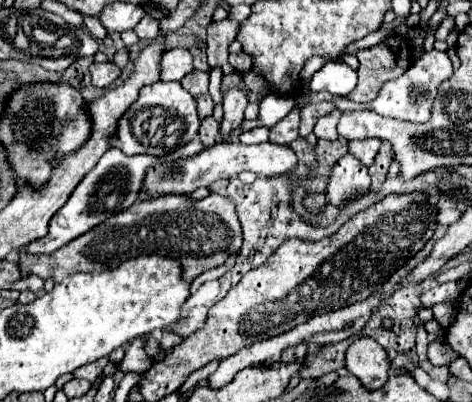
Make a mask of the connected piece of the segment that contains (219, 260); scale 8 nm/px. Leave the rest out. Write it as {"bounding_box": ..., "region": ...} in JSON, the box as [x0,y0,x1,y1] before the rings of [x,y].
{"bounding_box":[20,193,242,283],"region":[[[210,193],[206,199],[200,201],[190,201],[188,195],[160,195],[160,199],[148,199],[148,201],[140,201],[134,203],[130,209],[126,209],[124,213],[112,215],[110,219],[106,219],[104,223],[100,223],[98,227],[90,229],[88,233],[76,237],[74,241],[70,241],[68,245],[56,249],[54,253],[48,255],[32,255],[26,251],[20,251],[20,273],[26,277],[30,273],[46,279],[52,279],[54,283],[60,283],[64,277],[78,273],[78,271],[108,271],[118,267],[122,261],[128,261],[132,257],[140,257],[140,255],[164,255],[170,259],[176,259],[178,263],[182,263],[182,271],[184,271],[184,279],[196,279],[198,275],[202,275],[208,269],[220,267],[226,263],[226,259],[230,255],[236,255],[242,247],[242,227],[236,215],[236,205],[232,203],[232,199],[222,197],[218,193]]]}

